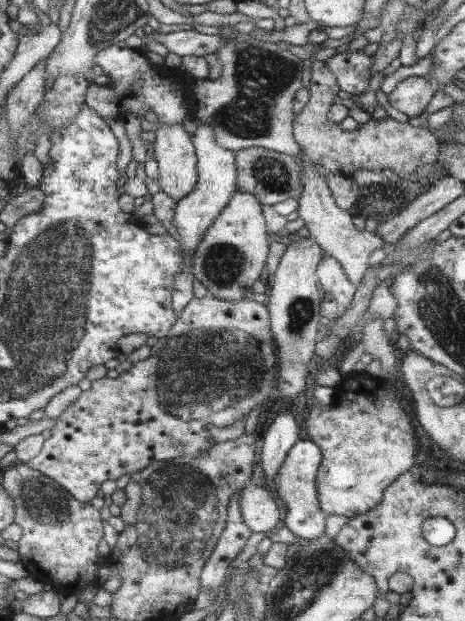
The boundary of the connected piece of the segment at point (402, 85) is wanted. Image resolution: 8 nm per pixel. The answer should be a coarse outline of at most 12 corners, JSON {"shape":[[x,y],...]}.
{"shape":[[428,79],[400,81],[387,99],[412,118],[426,112],[432,95]]}

